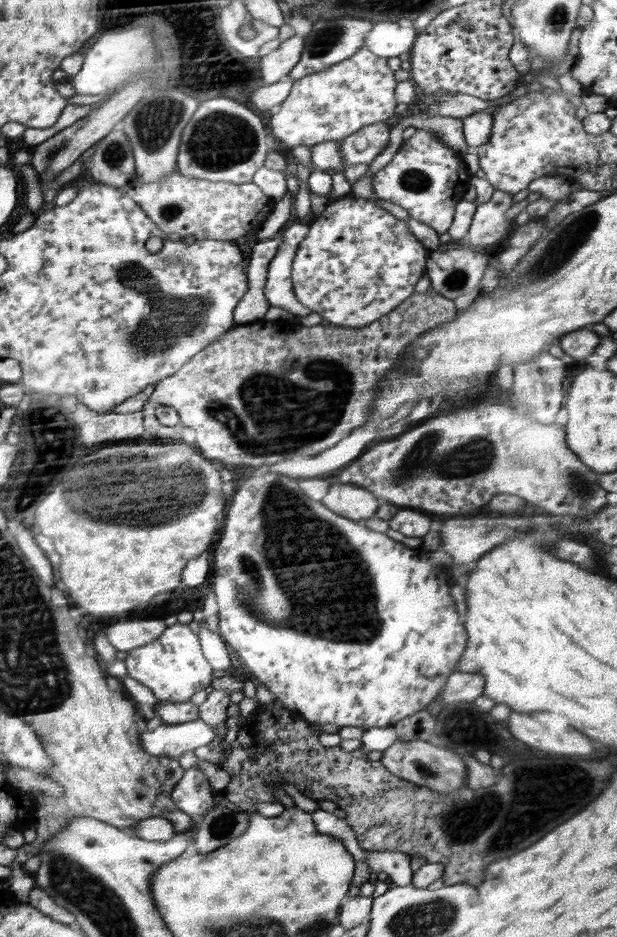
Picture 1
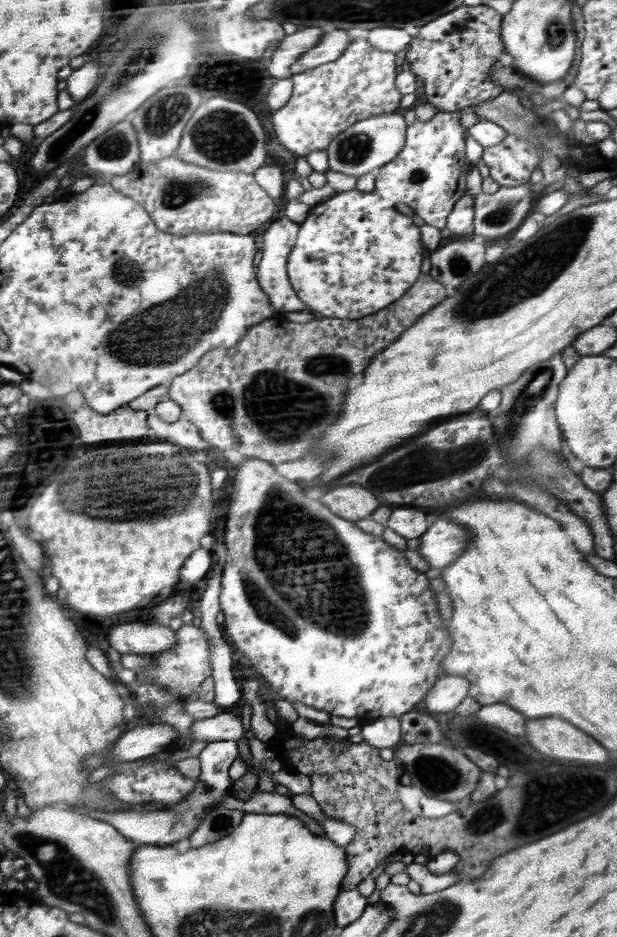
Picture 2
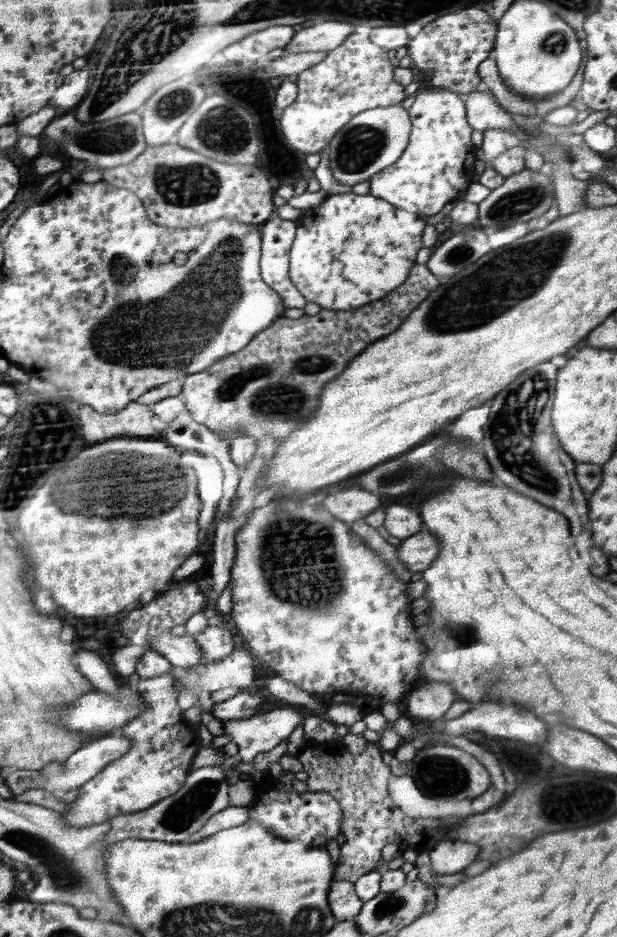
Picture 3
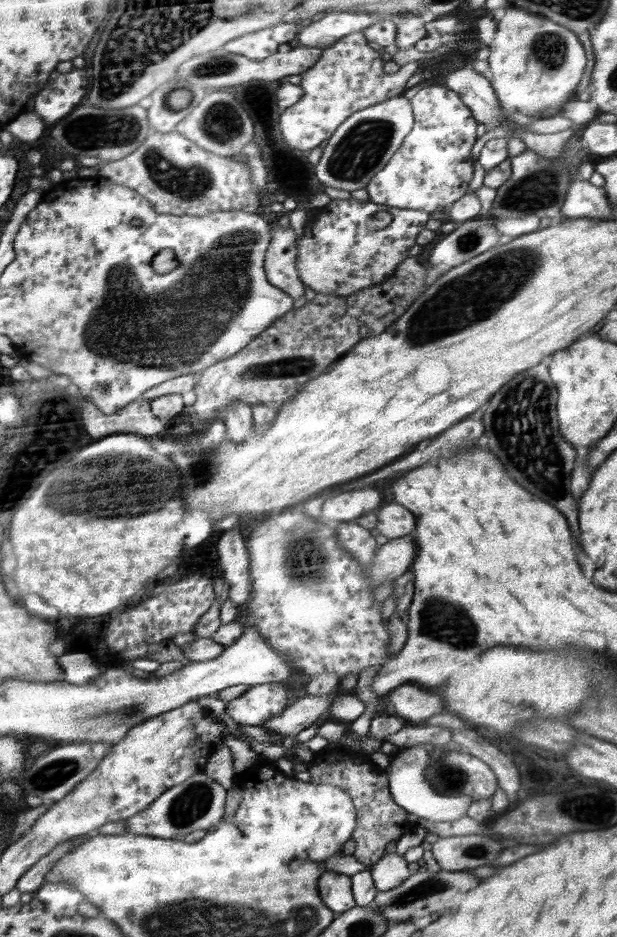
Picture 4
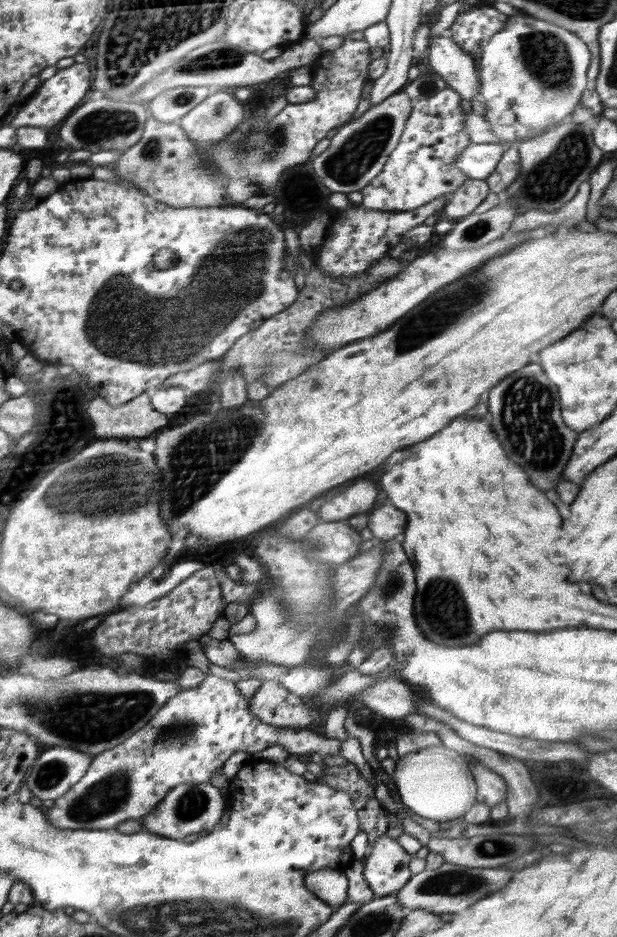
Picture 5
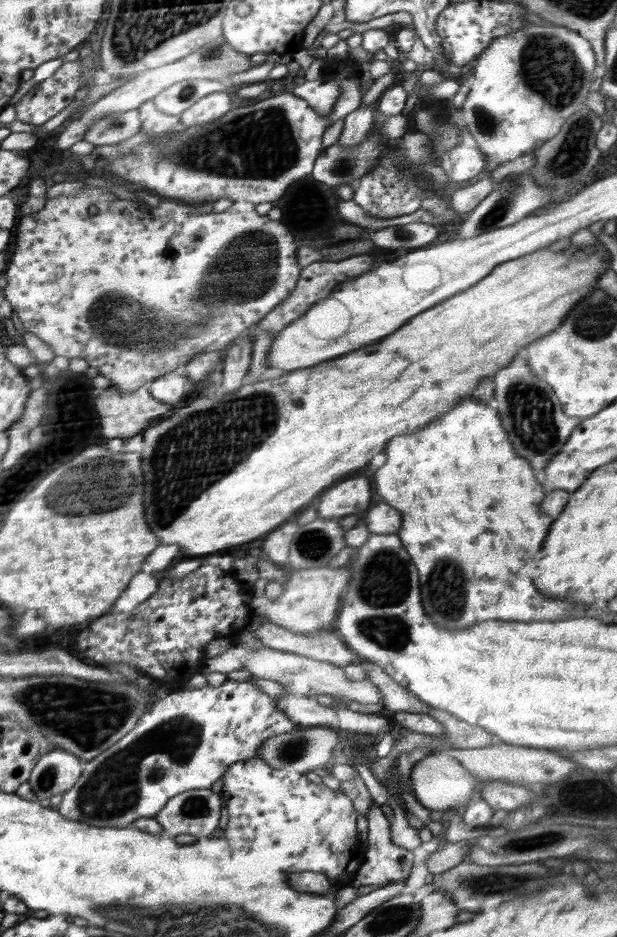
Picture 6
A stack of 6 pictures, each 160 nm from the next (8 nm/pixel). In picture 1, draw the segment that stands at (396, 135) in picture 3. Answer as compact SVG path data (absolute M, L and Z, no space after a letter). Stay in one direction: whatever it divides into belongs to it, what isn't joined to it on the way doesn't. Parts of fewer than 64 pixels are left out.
M385 121L375 122L363 126L362 129L352 133L350 137L339 141L341 153L343 154L343 166L336 169L328 169L326 172L333 175L344 170L346 165L370 163L384 150L390 138L390 129Z

